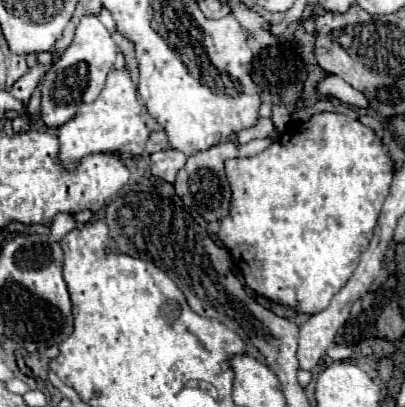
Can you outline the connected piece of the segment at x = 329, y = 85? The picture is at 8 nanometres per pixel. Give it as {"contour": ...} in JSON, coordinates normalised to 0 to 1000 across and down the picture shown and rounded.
{"contour":[[[810,184],[805,199],[795,199],[795,204],[785,209],[785,229],[830,238],[830,243],[840,243],[840,248],[849,248],[849,253],[864,253],[864,258],[909,263],[904,238],[899,238],[889,224],[869,219],[854,199],[844,199],[844,194],[830,189],[830,184]]]}

